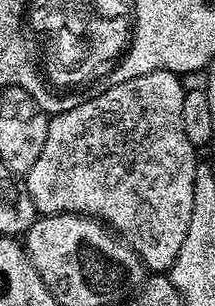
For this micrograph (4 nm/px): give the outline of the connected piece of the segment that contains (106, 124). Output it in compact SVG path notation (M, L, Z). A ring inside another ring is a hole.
M169 70L123 78L94 93L93 100L82 100L70 110L52 115L39 160L23 174L23 185L38 215L87 214L104 222L128 242L141 257L146 271L168 271L183 246L187 224L191 224L195 176L199 169L198 151L193 142L187 140L187 132L183 132L182 96L186 87L181 86L181 82L182 79Z

